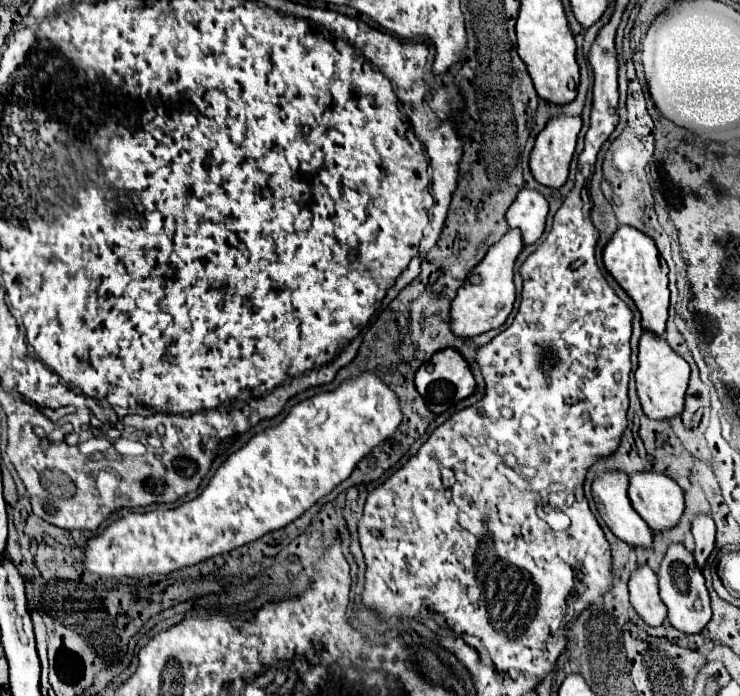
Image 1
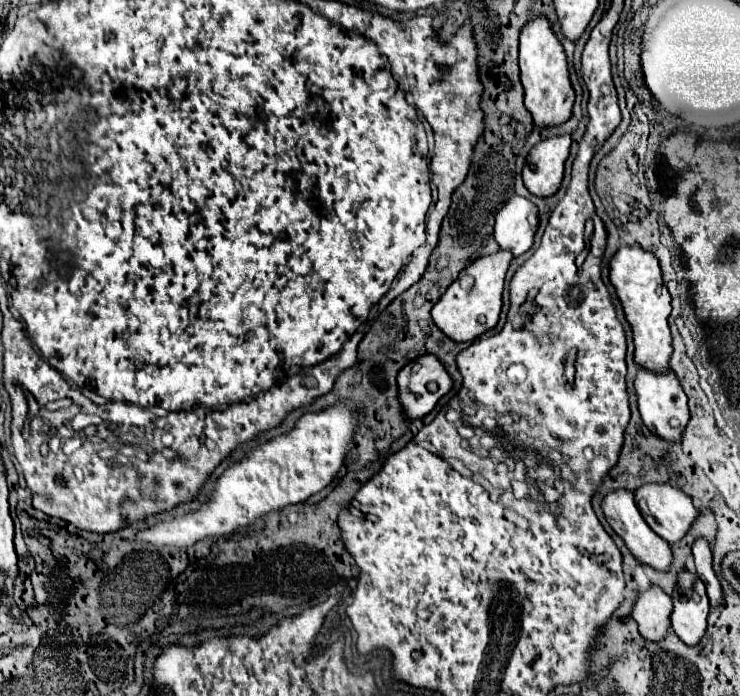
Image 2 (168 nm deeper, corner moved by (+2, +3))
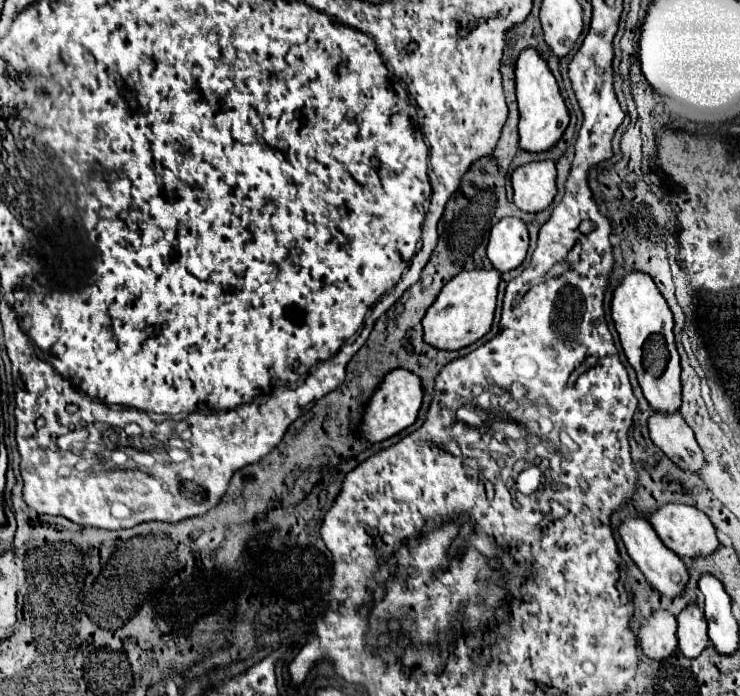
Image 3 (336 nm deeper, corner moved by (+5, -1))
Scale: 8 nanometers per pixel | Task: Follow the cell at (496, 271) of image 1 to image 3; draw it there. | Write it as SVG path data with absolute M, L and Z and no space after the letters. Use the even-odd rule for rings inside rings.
M468 270L454 276L438 294L436 302L428 308L422 326L424 338L430 346L440 350L460 350L474 344L492 328L494 308L496 308L496 290L500 284L500 272L492 270Z

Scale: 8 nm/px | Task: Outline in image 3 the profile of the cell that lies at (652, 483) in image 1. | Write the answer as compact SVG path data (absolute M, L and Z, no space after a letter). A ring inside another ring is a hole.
M664 504L664 506L660 506L658 510L654 510L648 516L648 522L656 530L658 538L672 552L676 552L680 558L692 558L692 556L700 556L700 554L710 554L720 544L718 538L716 538L716 530L714 530L712 522L708 522L708 516L704 516L694 506L686 506L686 504Z

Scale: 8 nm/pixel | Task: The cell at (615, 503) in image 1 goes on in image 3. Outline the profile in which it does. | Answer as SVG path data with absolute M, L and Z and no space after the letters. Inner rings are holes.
M638 514L624 518L622 524L618 526L618 534L620 534L630 558L642 570L642 574L646 576L646 580L650 582L652 588L656 588L658 592L662 592L666 596L678 596L684 590L684 586L688 582L688 572L686 572L684 562L662 544L662 540L652 530L652 526L646 518L640 518Z

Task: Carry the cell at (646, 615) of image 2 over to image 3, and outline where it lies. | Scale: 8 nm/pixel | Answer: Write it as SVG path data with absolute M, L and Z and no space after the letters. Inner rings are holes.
M654 610L650 618L644 618L640 632L640 648L652 660L664 660L678 650L676 618L666 610Z

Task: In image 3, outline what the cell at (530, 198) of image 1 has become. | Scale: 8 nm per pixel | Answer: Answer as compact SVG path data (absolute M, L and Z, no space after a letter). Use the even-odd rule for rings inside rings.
M506 216L490 230L488 258L500 272L508 272L522 264L528 252L528 228L516 216Z

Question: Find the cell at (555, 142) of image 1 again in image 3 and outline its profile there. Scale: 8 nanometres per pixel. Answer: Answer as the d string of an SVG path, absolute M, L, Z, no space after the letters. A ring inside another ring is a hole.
M528 162L514 170L514 204L524 212L544 210L556 196L556 162Z

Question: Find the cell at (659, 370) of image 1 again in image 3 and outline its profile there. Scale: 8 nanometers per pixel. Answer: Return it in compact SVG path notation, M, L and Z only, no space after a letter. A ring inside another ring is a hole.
M652 412L648 418L648 430L650 440L682 470L698 472L702 468L702 450L680 412Z

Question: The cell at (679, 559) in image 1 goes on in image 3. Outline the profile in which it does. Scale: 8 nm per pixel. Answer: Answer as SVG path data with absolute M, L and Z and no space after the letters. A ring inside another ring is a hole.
M688 604L678 616L678 648L684 656L696 658L708 644L708 626L698 604Z

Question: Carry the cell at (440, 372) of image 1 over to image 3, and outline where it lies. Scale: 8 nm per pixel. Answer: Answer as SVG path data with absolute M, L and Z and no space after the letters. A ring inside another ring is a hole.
M404 368L392 370L386 374L384 382L380 384L380 390L372 394L372 404L368 404L368 418L364 418L364 440L368 442L382 442L392 438L394 434L402 432L404 428L412 426L418 418L420 406L422 406L424 390L420 378Z

